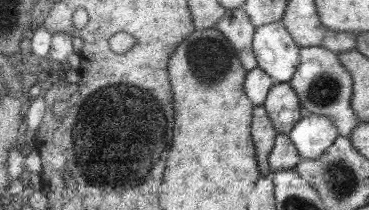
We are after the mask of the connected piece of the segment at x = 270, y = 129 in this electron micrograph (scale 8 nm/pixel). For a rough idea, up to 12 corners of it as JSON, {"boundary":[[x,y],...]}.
{"boundary":[[264,106],[253,113],[252,140],[257,141],[261,173],[270,177],[268,157],[278,131]]}

